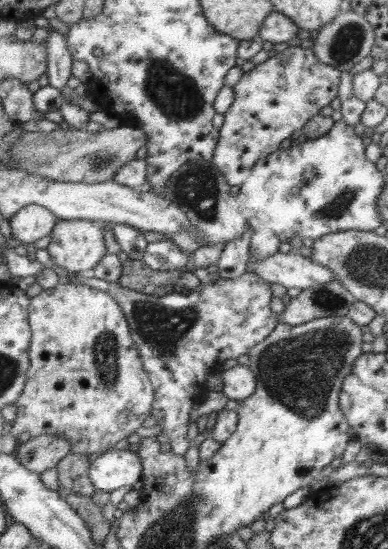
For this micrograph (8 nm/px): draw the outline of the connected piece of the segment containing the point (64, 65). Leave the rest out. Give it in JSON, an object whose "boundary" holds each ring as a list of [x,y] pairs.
{"boundary":[[[43,16],[35,20],[39,26],[47,28],[50,35],[46,39],[48,42],[47,60],[47,78],[49,86],[62,90],[71,78],[71,64],[73,62],[69,49],[67,48],[68,39],[66,36],[53,31]]]}

